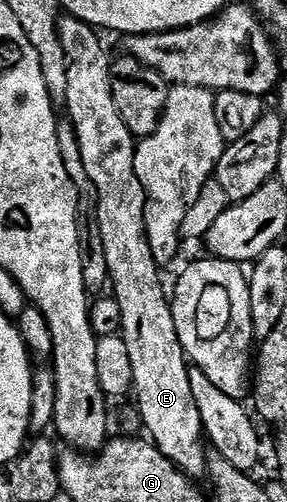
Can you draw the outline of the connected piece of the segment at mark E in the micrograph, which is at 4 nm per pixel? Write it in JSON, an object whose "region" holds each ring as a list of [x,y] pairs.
{"region":[[[73,17],[59,18],[58,32],[64,45],[64,53],[68,57],[68,93],[64,110],[70,114],[67,115],[68,122],[74,126],[74,132],[80,141],[80,153],[84,153],[84,169],[88,169],[88,177],[92,177],[92,185],[96,185],[98,194],[96,217],[100,221],[100,233],[104,237],[104,257],[108,257],[112,298],[120,305],[122,317],[120,334],[128,345],[128,353],[131,354],[133,394],[138,395],[136,410],[141,413],[145,434],[149,436],[154,446],[171,459],[179,471],[198,481],[201,480],[201,475],[203,478],[208,471],[208,447],[204,442],[200,409],[196,409],[196,397],[192,397],[191,364],[187,360],[186,350],[180,345],[180,337],[176,333],[176,321],[172,317],[170,308],[172,299],[167,288],[166,291],[162,288],[163,272],[152,257],[152,249],[148,245],[146,194],[140,185],[140,177],[136,177],[134,160],[136,140],[128,125],[120,121],[120,113],[112,97],[110,80],[112,59],[111,56],[106,56],[106,51],[98,40],[99,32],[84,21]]]}

